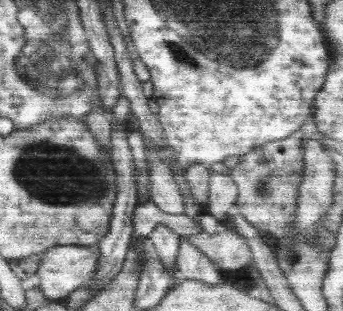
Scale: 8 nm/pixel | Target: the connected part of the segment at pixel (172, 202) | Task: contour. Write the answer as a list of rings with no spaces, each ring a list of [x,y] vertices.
[[[158,150],[148,156],[151,165],[150,186],[152,187],[152,202],[163,212],[169,214],[184,214],[184,202],[174,176],[158,155]]]

